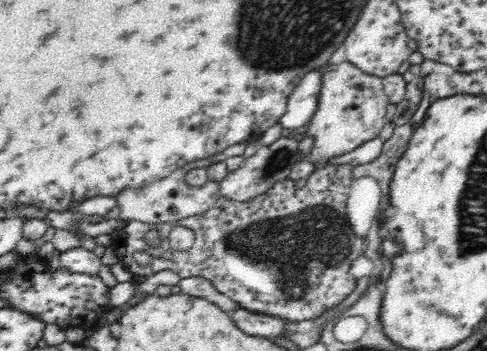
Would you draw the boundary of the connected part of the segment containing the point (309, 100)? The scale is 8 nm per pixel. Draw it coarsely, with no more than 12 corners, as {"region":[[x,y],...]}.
{"region":[[308,72],[288,97],[280,124],[308,124],[318,108],[322,72]]}

